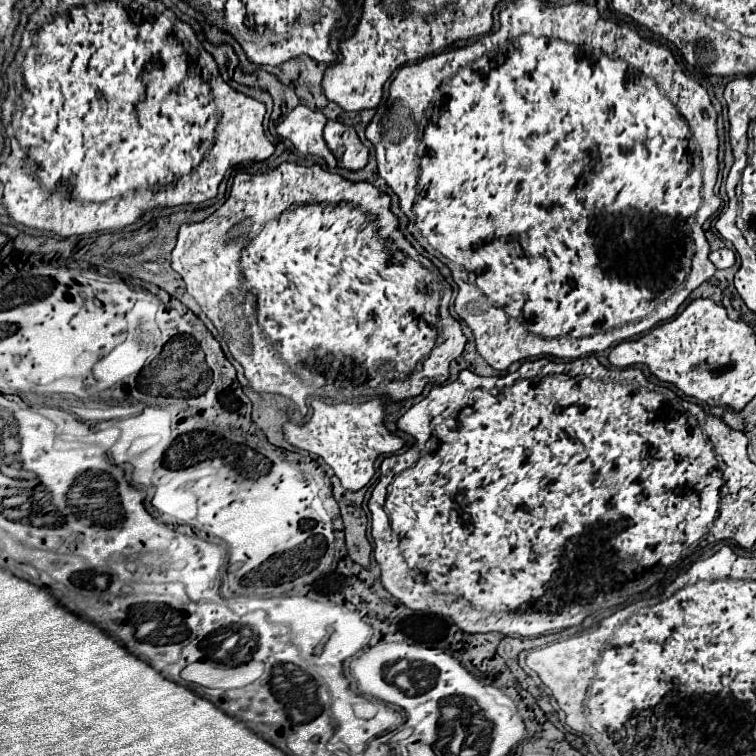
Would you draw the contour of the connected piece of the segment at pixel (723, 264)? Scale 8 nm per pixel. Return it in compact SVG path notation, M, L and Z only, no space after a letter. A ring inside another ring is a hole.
M719 248L719 250L713 250L709 254L709 260L717 268L731 268L735 264L735 252L731 248Z

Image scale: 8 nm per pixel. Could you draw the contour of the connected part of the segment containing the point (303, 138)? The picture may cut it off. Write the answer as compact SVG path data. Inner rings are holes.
M307 106L293 108L281 124L277 124L275 132L281 138L287 138L293 142L293 146L301 154L313 154L327 162L329 168L337 166L337 160L329 152L325 140L323 140L323 126L327 118L321 112L315 112Z

